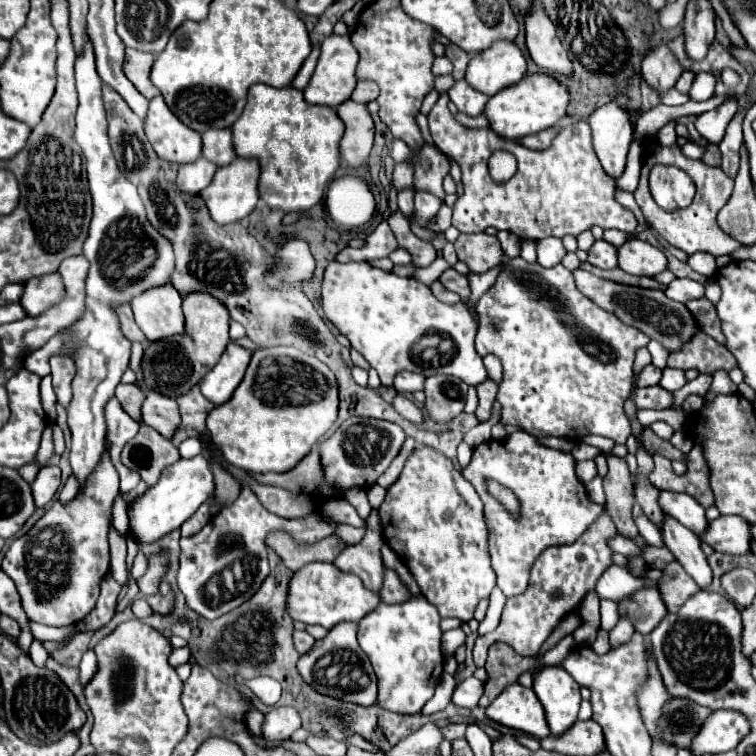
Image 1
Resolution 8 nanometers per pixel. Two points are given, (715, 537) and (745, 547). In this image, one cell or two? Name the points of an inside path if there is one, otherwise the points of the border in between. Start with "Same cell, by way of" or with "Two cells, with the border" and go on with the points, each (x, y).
Same cell, by way of (729, 533)

